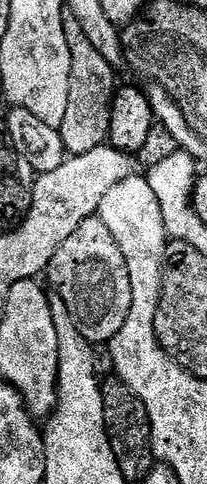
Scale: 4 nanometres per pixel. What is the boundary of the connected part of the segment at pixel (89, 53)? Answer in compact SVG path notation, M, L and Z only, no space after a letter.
M79 25L71 27L70 42L73 50L74 86L71 89L71 115L59 129L64 138L67 153L79 156L91 153L92 150L103 147L108 141L111 132L112 112L117 98L120 81L118 81L117 67L106 58L90 42Z

